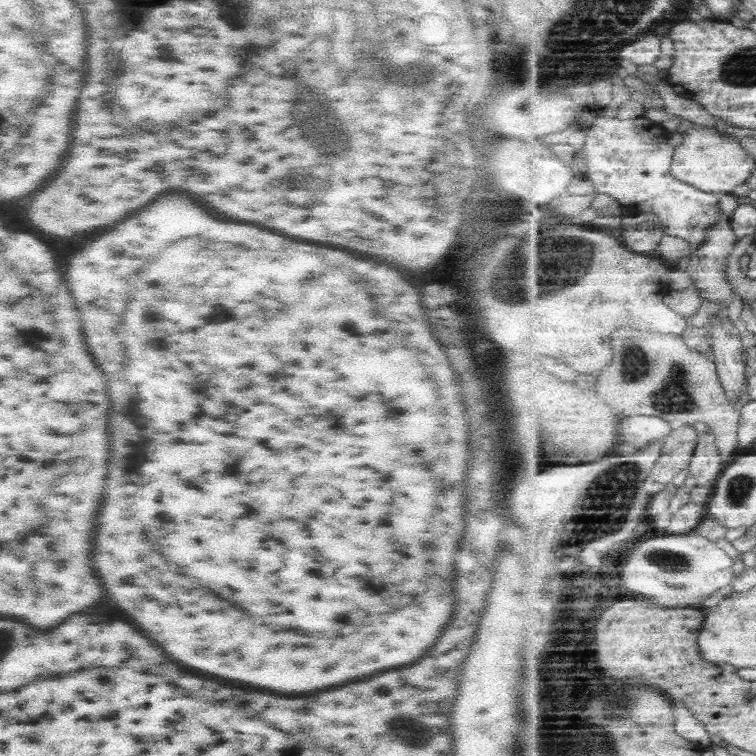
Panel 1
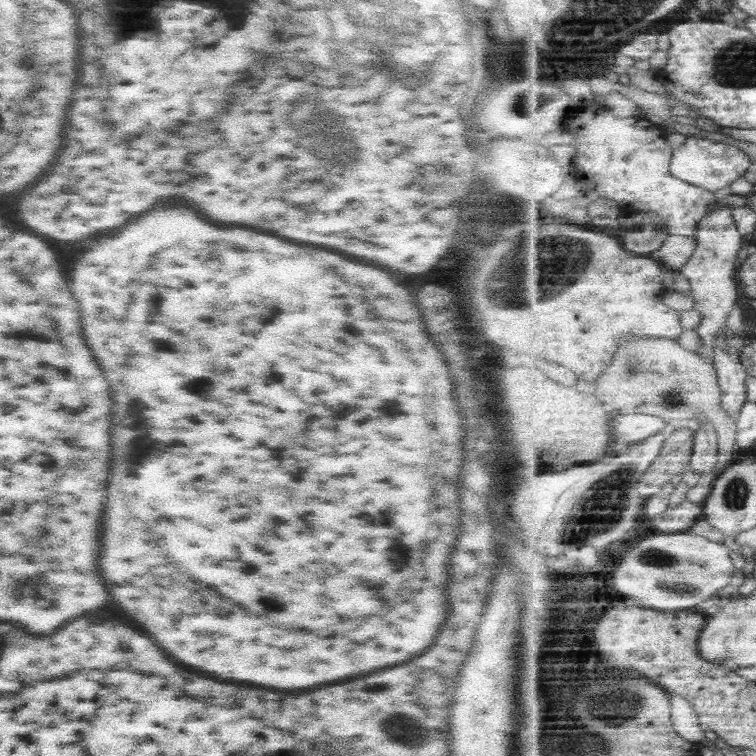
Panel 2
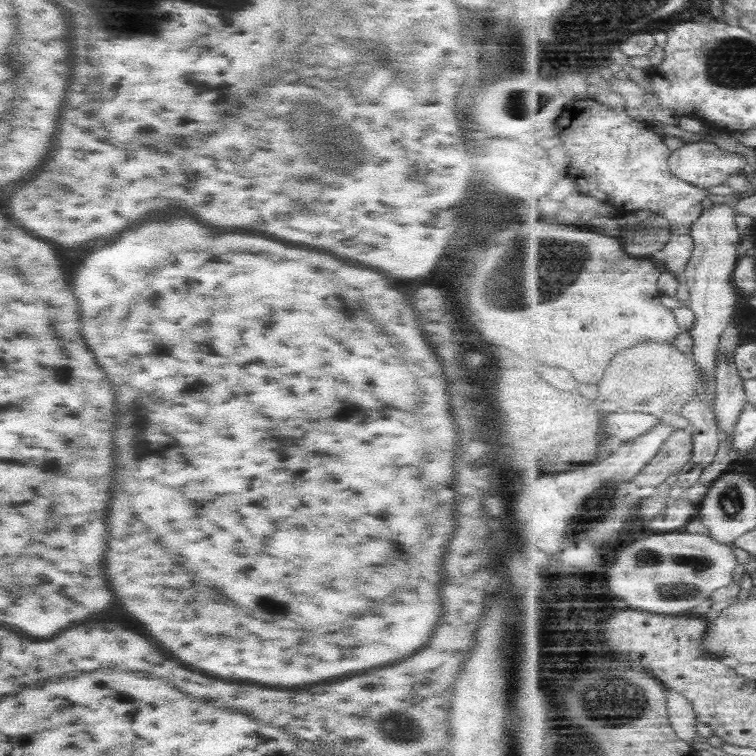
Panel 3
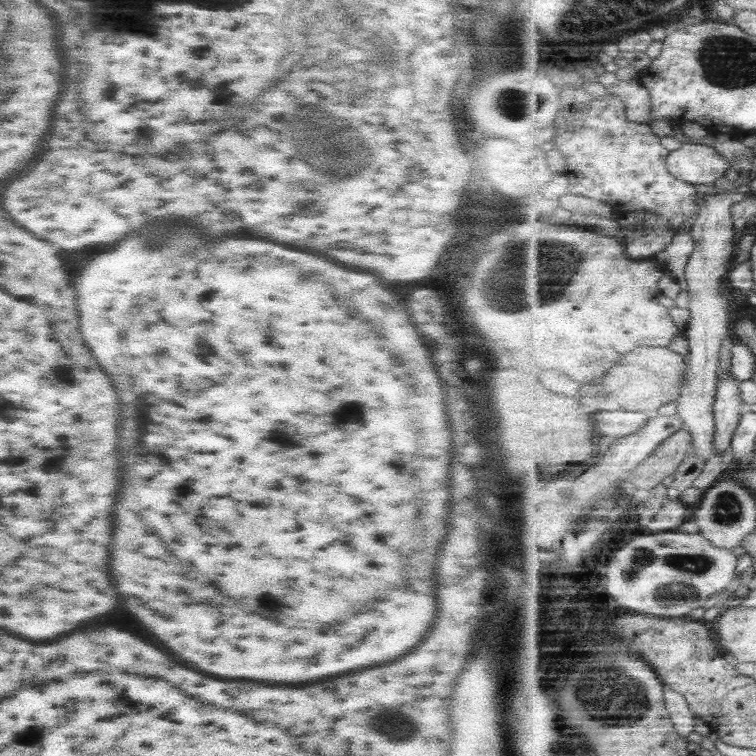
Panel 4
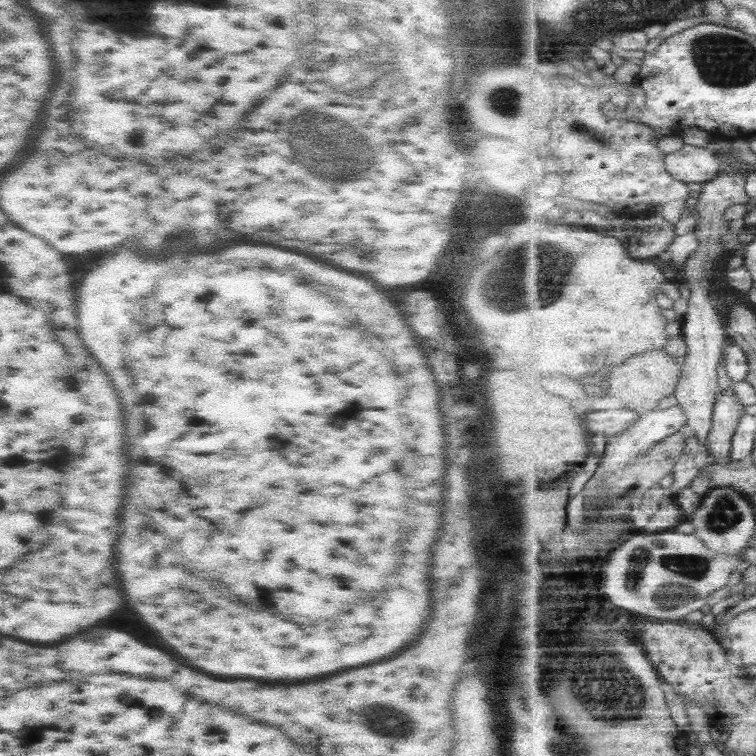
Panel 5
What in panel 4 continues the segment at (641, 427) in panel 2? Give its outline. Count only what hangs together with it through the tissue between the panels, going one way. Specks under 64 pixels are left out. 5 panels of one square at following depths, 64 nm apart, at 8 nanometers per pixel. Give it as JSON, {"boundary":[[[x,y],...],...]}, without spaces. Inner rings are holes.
{"boundary":[[[617,410],[617,412],[599,412],[597,416],[593,416],[593,422],[601,436],[623,438],[637,432],[637,428],[647,422],[647,416],[639,412]]]}

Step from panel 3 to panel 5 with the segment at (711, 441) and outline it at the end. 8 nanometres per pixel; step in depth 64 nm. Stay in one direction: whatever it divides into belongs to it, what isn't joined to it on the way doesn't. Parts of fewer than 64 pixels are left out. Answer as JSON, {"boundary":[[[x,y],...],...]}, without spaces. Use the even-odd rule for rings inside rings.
{"boundary":[[[742,165],[735,173],[721,173],[717,175],[717,178],[704,182],[698,203],[695,205],[695,210],[700,216],[694,228],[699,237],[699,248],[689,257],[684,268],[686,286],[689,287],[691,294],[681,336],[687,342],[688,351],[682,359],[682,375],[675,394],[678,404],[685,411],[686,424],[691,427],[691,431],[702,446],[708,446],[709,433],[713,429],[713,411],[721,390],[717,380],[719,380],[719,366],[721,366],[723,354],[726,374],[733,383],[745,381],[749,375],[747,352],[737,345],[730,344],[729,334],[726,333],[727,316],[721,315],[721,312],[717,310],[715,300],[711,299],[711,288],[713,288],[713,280],[726,275],[725,262],[731,254],[721,242],[723,235],[729,235],[729,220],[725,220],[723,215],[729,207],[735,204],[751,202],[746,192],[747,174],[751,169],[749,166]]]}

